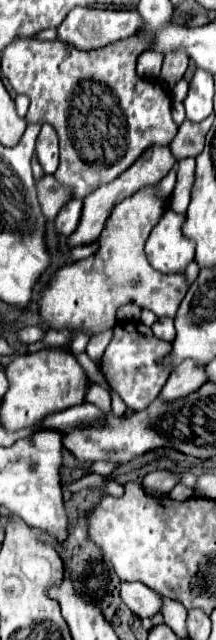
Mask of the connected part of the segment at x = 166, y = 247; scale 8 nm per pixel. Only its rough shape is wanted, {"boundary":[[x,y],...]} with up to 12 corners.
{"boundary":[[168,208],[146,242],[160,272],[184,272],[194,242],[186,214]]}

